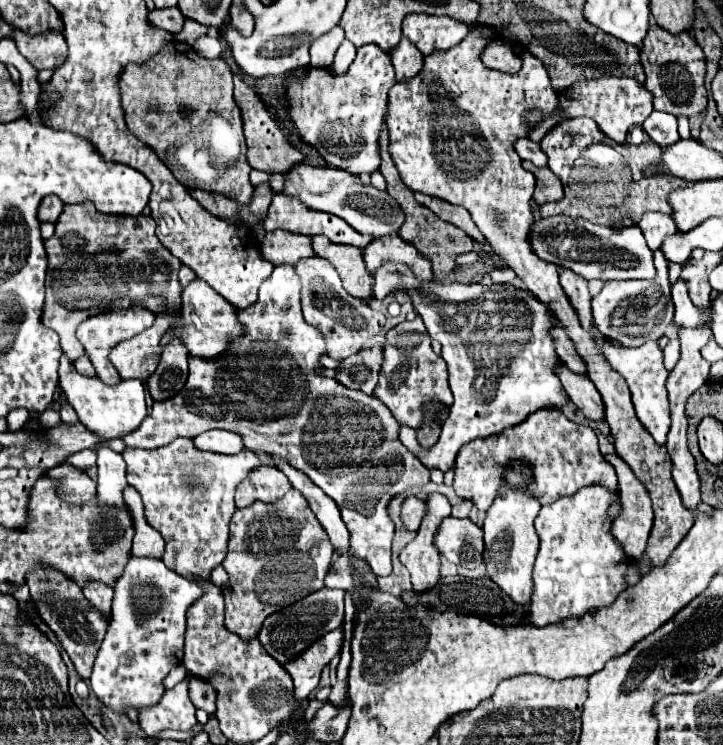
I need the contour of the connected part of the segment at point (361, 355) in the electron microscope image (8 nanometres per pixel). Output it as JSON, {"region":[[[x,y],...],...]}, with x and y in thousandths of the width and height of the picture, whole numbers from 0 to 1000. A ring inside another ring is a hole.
{"region":[[[515,466],[470,485],[465,493],[465,511],[481,522],[498,522],[506,530],[515,530],[523,514],[526,474],[528,466]]]}

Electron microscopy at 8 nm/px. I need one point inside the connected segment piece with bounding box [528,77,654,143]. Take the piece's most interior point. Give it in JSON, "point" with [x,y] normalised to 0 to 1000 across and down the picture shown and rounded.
{"point":[852,138]}

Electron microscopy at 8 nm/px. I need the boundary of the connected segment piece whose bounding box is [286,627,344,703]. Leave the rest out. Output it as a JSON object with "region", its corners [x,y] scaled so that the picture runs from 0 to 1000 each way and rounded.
{"region":[[[470,842],[465,847],[451,850],[443,860],[437,860],[437,866],[429,866],[418,879],[412,879],[396,893],[396,901],[407,914],[404,933],[409,936],[407,938],[409,944],[423,941],[429,930],[440,922],[445,898],[470,877],[473,863],[476,863],[476,847]]]}

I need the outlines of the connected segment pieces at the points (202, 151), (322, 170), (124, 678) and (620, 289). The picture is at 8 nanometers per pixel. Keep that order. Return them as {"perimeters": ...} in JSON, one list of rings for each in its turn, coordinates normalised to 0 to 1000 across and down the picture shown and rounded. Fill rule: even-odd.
{"perimeters":[[[[235,55],[202,85],[177,87],[169,95],[163,114],[177,173],[219,205],[224,219],[252,248],[260,254],[274,251],[304,256],[321,267],[329,267],[332,272],[343,272],[349,267],[349,251],[343,246],[343,232],[349,224],[340,216],[335,157],[321,130],[321,95],[310,79],[282,79],[268,68],[266,60]]],[[[407,221],[398,232],[398,246],[393,251],[396,262],[412,264],[429,281],[440,281],[448,286],[459,286],[476,294],[484,305],[495,307],[501,315],[512,315],[517,321],[531,315],[545,315],[559,302],[559,283],[548,267],[542,267],[534,256],[520,254],[512,243],[503,243],[492,235],[476,232],[459,224],[429,224],[429,221]]],[[[180,748],[172,772],[158,785],[149,850],[123,910],[127,928],[144,946],[174,954],[174,949],[194,952],[221,941],[227,909],[254,882],[254,826],[279,799],[277,783],[238,769],[221,750]]],[[[910,337],[905,340],[907,353],[907,372],[891,377],[838,377],[835,388],[819,401],[822,417],[822,439],[830,450],[858,466],[880,466],[885,455],[905,455],[921,450],[924,436],[932,426],[932,409],[927,399],[927,380],[924,380],[924,361],[918,361],[918,342]],[[907,350],[916,353],[907,353]]]]}

